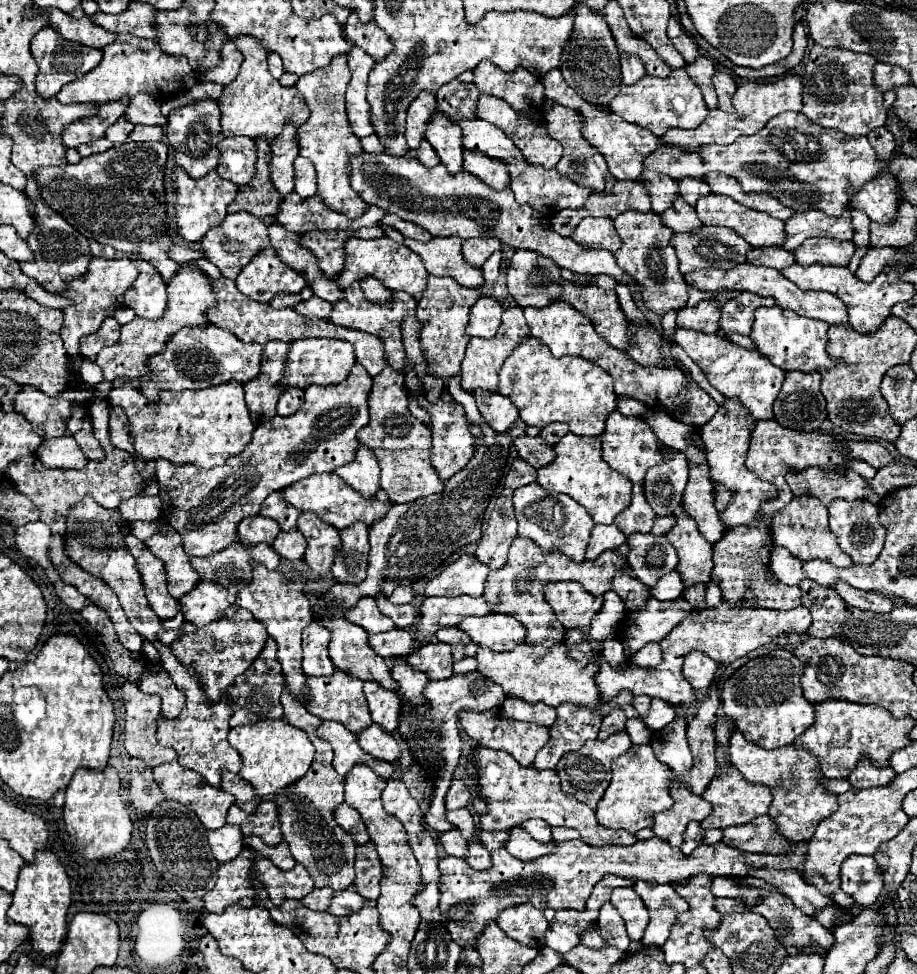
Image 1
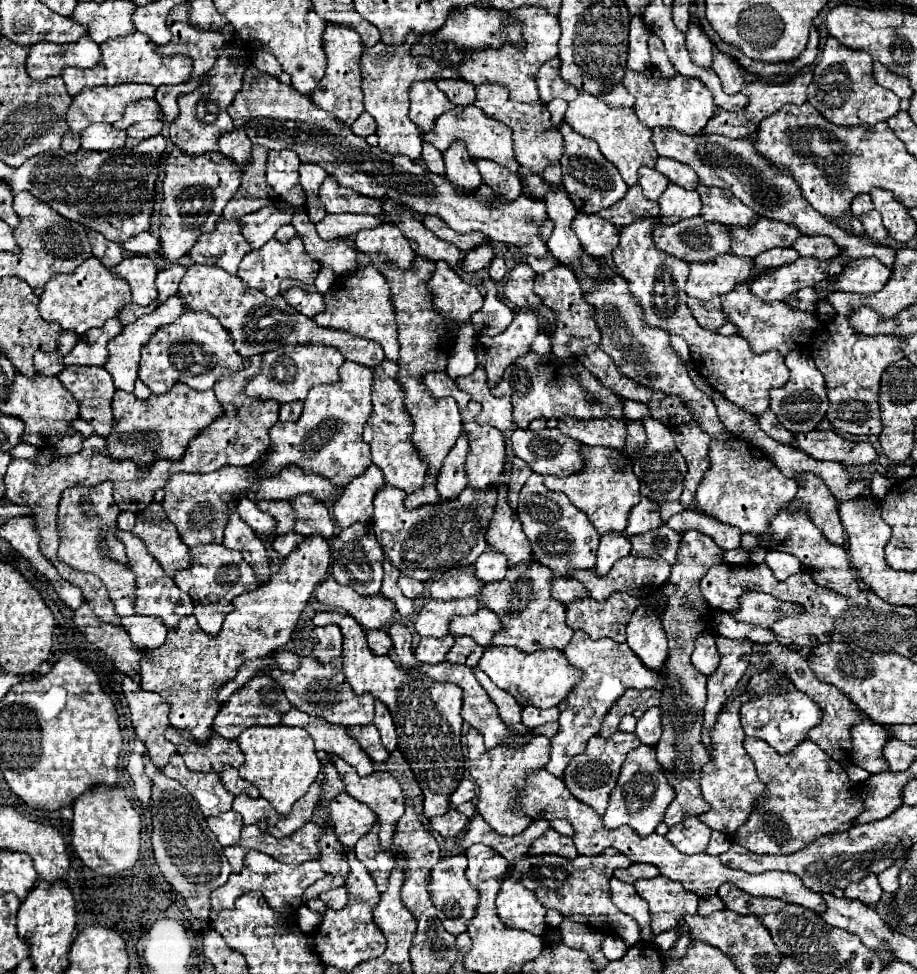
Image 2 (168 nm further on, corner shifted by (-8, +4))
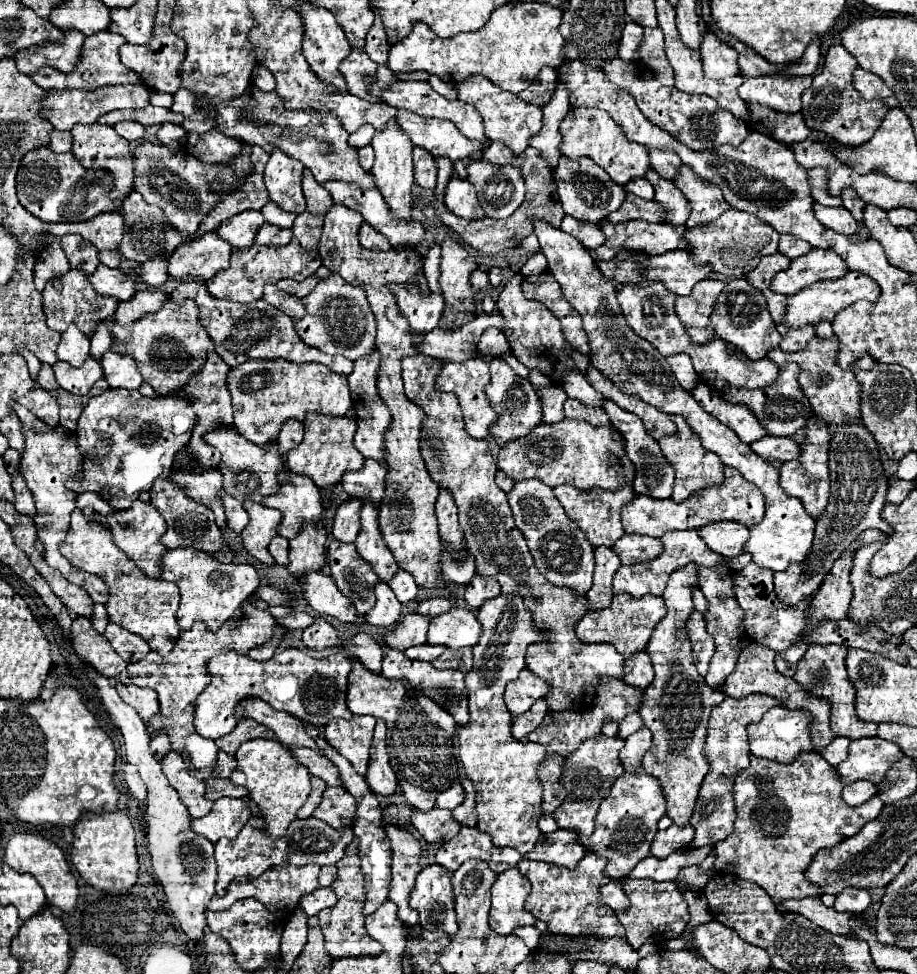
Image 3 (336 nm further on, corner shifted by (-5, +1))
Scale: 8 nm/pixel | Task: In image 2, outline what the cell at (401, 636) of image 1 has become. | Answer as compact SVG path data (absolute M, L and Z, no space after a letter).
M370 630L368 632L368 646L374 654L388 654L392 650L392 638L384 630Z

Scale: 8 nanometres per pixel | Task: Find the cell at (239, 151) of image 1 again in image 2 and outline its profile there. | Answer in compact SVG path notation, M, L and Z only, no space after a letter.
M236 128L234 132L224 134L218 140L218 146L220 146L220 152L224 156L228 156L240 170L244 170L244 166L252 158L252 144L250 144L250 140L242 128Z

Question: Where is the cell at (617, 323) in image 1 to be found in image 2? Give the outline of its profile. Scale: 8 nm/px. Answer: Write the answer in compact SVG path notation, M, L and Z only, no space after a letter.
M562 264L556 266L554 270L548 270L544 274L536 276L536 284L534 284L534 292L542 298L542 302L552 308L554 312L560 314L558 320L558 330L554 334L554 344L552 344L552 352L554 356L570 356L568 352L568 340L574 334L576 338L590 338L594 344L600 344L600 328L596 324L596 308L592 308L586 298L584 292L578 288L576 284L576 276L572 276L572 270L564 268Z

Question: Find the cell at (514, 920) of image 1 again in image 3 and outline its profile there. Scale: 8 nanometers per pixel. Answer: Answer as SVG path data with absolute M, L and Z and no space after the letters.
M517 867L503 871L491 887L491 913L489 925L497 935L509 935L515 927L533 925L535 917L525 911L523 903L529 895L529 881L519 873Z

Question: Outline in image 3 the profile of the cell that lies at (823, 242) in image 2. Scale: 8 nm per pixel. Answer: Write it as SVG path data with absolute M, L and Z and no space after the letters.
M781 235L779 237L779 253L783 253L789 259L805 255L809 249L811 249L809 243L805 243L803 239L797 239L793 235Z

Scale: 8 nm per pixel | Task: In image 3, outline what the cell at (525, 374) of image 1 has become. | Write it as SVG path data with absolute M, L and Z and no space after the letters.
M493 359L491 365L491 381L485 387L485 393L491 401L493 411L497 413L497 423L489 429L491 437L497 439L499 447L505 447L509 441L525 437L531 433L533 427L537 427L541 423L541 407L539 407L539 397L533 389L533 385L527 379L521 379L503 359Z

